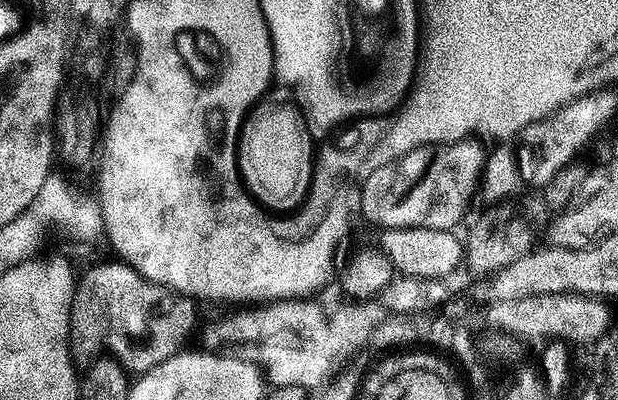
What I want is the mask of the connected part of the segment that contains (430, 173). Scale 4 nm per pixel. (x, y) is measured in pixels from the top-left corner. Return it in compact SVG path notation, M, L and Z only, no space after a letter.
M466 139L434 149L412 149L400 160L364 174L359 185L362 215L371 224L381 225L382 230L411 227L456 230L456 225L466 220L465 212L483 181L487 149L477 141L480 140Z

